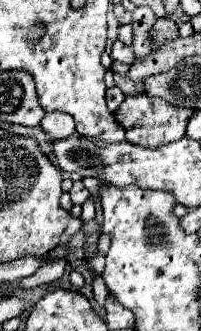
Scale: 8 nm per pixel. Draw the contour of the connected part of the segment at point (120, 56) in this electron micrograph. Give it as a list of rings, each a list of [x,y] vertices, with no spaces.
[[[115,40],[113,46],[111,46],[111,58],[115,62],[125,62],[125,64],[131,64],[135,60],[135,52],[131,46],[125,46],[121,40]]]

